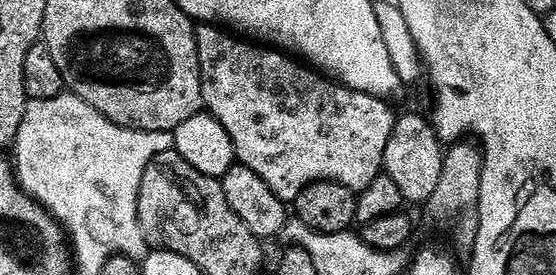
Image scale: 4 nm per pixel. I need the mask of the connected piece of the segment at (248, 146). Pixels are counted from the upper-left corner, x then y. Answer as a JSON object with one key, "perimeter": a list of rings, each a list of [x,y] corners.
{"perimeter":[[[215,24],[197,25],[196,43],[203,109],[230,132],[237,163],[262,176],[278,200],[295,203],[296,197],[312,182],[337,182],[357,192],[374,184],[383,171],[386,144],[390,144],[390,132],[394,132],[398,117],[385,99],[354,92],[295,57],[251,40],[238,40],[235,33]]]}

